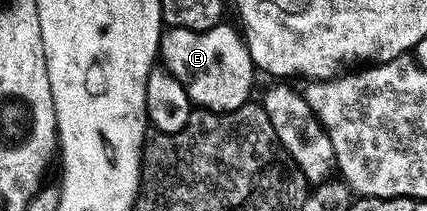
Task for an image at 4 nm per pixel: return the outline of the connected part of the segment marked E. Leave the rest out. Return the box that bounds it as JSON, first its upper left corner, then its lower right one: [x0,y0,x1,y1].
[159,22,257,112]

